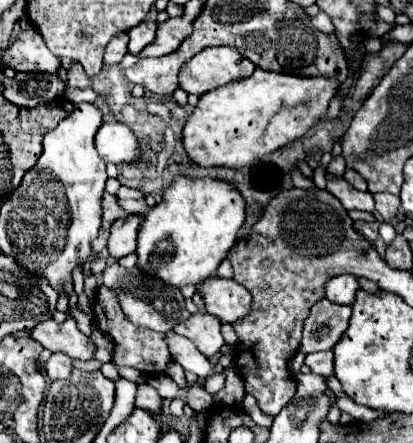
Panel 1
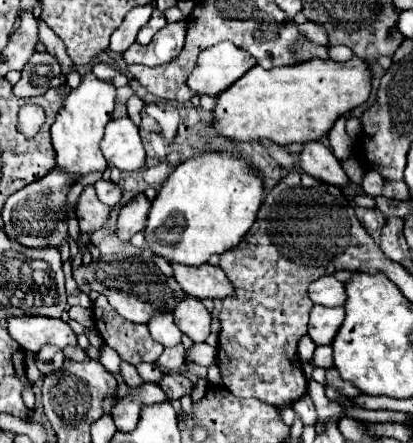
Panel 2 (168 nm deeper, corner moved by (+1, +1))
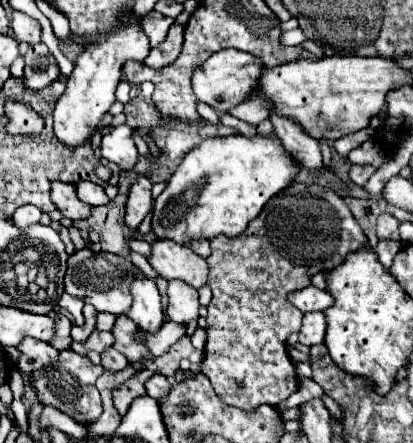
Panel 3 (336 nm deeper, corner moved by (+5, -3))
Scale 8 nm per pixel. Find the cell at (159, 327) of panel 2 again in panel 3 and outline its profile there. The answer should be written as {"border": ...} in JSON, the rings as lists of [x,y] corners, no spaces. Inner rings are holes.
{"border":[[[147,277],[135,279],[133,283],[133,307],[129,309],[129,319],[133,319],[147,333],[157,333],[167,321],[157,285]]]}

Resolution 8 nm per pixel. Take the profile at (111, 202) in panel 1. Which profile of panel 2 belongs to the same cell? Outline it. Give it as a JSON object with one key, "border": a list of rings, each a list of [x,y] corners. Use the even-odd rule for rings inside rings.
{"border":[[[85,187],[79,201],[77,201],[77,219],[79,219],[81,231],[89,233],[89,231],[101,229],[109,217],[109,211],[111,209],[97,199],[95,189]]]}

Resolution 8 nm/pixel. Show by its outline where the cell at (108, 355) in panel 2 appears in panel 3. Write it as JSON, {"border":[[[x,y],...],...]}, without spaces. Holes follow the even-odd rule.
{"border":[[[95,329],[95,331],[89,335],[89,339],[87,339],[87,341],[73,341],[71,349],[73,349],[75,353],[81,353],[81,355],[85,355],[87,351],[97,351],[97,353],[103,353],[103,351],[107,351],[107,349],[109,349],[109,345],[111,345],[111,343],[113,343],[113,335],[111,335],[111,333]]]}

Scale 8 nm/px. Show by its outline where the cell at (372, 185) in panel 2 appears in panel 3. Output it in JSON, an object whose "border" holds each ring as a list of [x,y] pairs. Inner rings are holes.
{"border":[[[351,165],[351,171],[349,171],[349,177],[351,177],[351,181],[355,183],[355,185],[359,185],[359,187],[365,187],[365,183],[369,181],[369,177],[373,175],[373,171],[375,171],[375,167],[371,167],[371,165]]]}

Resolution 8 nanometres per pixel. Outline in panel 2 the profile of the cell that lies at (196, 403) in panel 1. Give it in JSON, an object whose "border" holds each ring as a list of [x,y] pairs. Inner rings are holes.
{"border":[[[167,373],[165,377],[161,377],[159,387],[165,391],[167,401],[177,401],[179,397],[183,397],[193,389],[193,383],[181,373]]]}

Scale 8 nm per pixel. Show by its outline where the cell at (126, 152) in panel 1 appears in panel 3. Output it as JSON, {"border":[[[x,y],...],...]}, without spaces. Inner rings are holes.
{"border":[[[117,125],[103,135],[103,141],[99,147],[101,157],[105,157],[107,161],[115,163],[117,167],[121,167],[125,171],[133,169],[137,163],[137,157],[139,157],[131,133],[133,133],[133,129],[129,125]]]}

